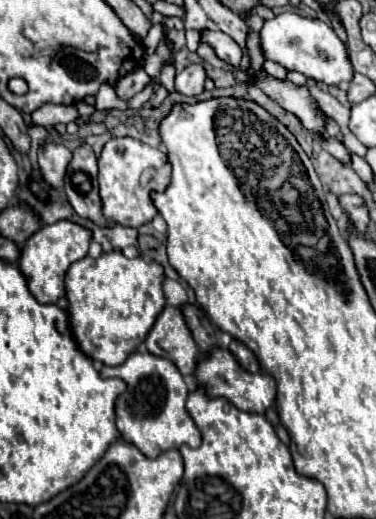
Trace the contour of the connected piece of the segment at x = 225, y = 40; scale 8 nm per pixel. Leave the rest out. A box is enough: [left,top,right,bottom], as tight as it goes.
[201,31,243,67]

